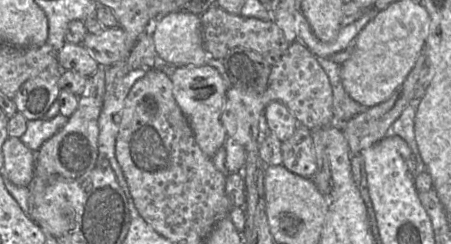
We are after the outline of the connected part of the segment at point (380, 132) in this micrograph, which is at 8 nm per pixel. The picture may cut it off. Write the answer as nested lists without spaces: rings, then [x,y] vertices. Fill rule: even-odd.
[[[423,51],[419,55],[415,66],[413,67],[405,81],[395,90],[395,92],[387,101],[371,108],[362,106],[346,93],[340,78],[341,65],[332,61],[330,58],[317,57],[317,61],[328,76],[332,88],[333,114],[335,121],[334,124],[337,124],[339,127],[341,127],[345,139],[348,143],[351,155],[361,155],[361,153],[365,149],[373,146],[374,144],[391,134],[393,123],[399,118],[403,110],[410,103],[414,102],[415,87],[420,77],[420,73],[426,65],[426,54]]]

